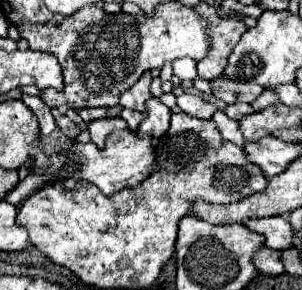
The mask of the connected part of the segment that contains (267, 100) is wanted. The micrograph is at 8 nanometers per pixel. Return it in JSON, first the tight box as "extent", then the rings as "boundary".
{"extent":[253,91,281,111],"boundary":[[[263,91],[261,95],[259,95],[259,99],[253,103],[253,109],[255,111],[261,111],[261,109],[267,109],[267,107],[271,107],[271,105],[279,105],[281,101],[279,101],[279,97],[273,93],[273,91]]]}

